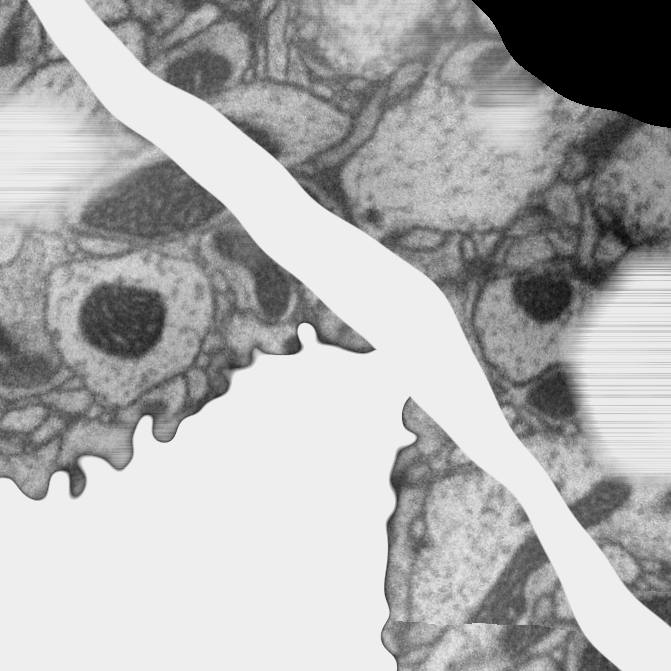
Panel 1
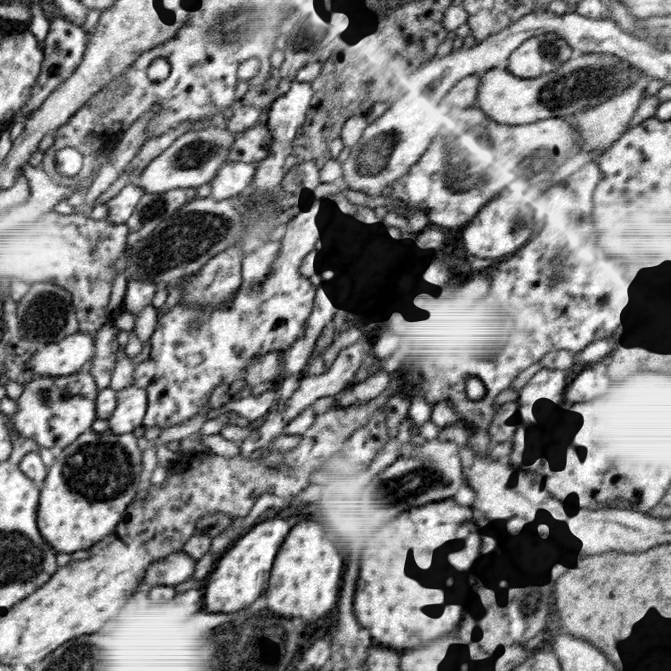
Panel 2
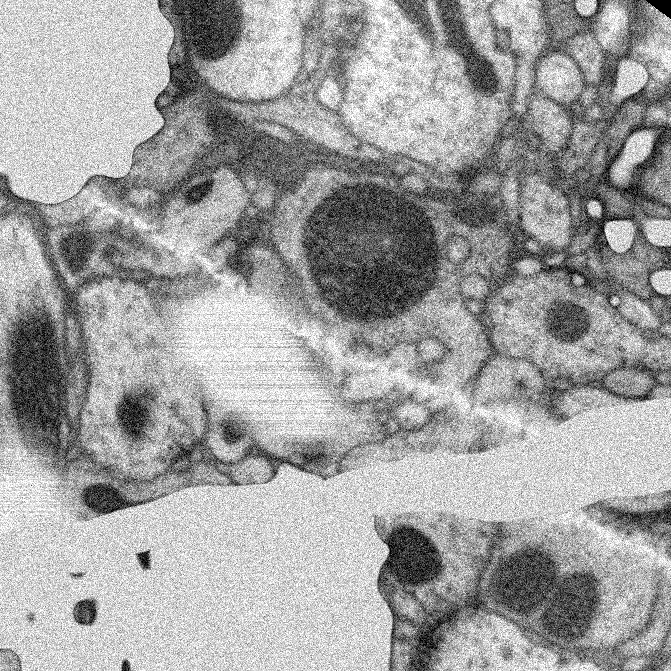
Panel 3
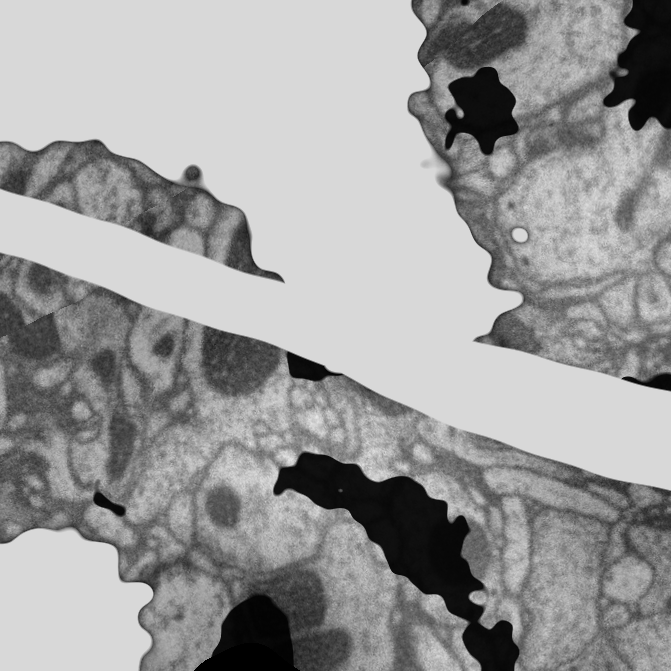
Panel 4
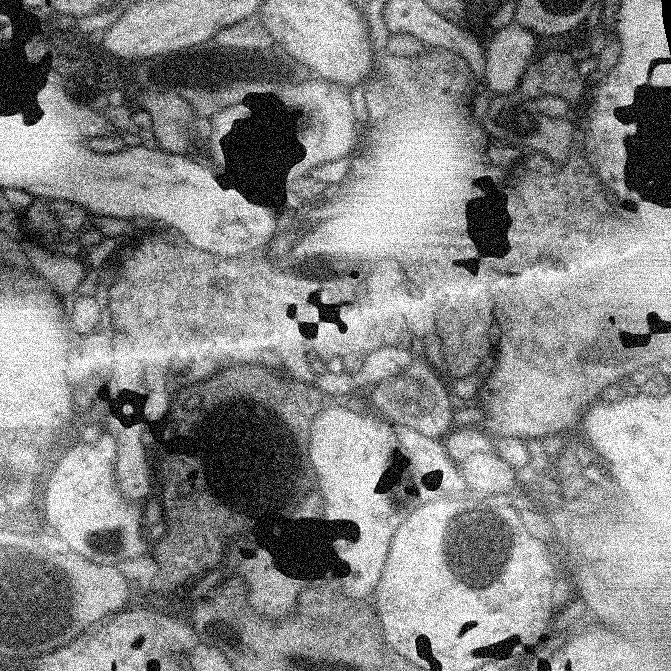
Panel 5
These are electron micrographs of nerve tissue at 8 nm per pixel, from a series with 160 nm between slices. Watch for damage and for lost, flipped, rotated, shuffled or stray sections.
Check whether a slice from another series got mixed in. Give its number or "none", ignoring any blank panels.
2

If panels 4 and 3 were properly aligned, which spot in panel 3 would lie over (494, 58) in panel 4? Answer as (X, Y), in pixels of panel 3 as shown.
(252, 19)

